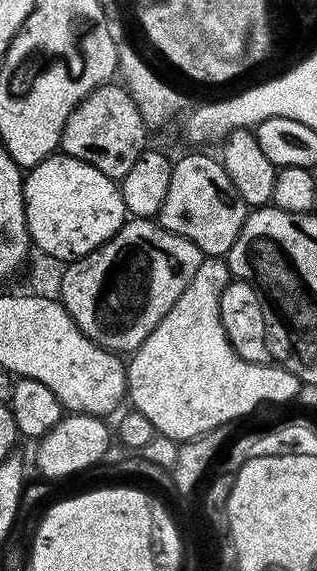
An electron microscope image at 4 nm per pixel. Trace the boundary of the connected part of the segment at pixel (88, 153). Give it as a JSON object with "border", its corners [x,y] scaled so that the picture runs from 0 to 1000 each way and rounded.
{"border":[[[341,144],[315,154],[297,154],[259,179],[218,200],[218,214],[205,214],[196,264],[256,284],[281,284],[293,298],[319,298],[366,319],[385,319],[394,305],[445,277],[467,257],[464,235],[470,222],[435,196],[420,172],[388,151]]]}

